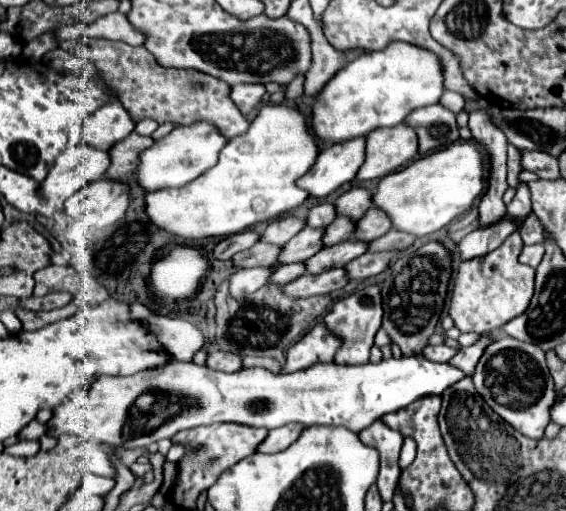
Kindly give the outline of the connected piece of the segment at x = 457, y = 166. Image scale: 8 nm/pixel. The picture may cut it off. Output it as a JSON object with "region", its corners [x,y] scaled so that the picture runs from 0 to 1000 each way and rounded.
{"region":[[[800,280],[677,346],[659,378],[659,405],[684,417],[694,448],[754,464],[832,409],[850,374],[853,315],[846,288],[839,280]]]}

